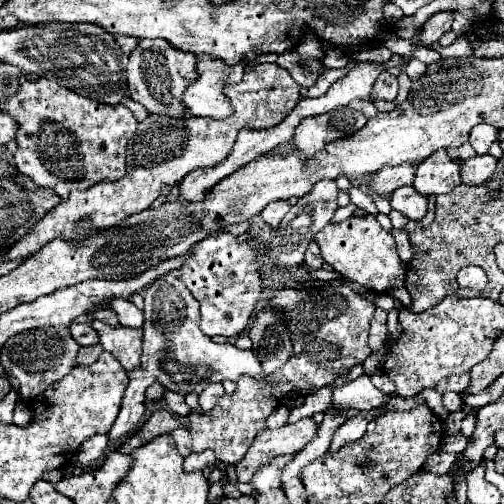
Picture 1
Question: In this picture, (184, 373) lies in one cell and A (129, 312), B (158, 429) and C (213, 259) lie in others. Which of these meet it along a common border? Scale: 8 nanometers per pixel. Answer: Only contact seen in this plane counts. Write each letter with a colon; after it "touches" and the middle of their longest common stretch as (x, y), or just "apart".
A: touches (143, 319)
B: touches (127, 437)
C: touches (198, 305)

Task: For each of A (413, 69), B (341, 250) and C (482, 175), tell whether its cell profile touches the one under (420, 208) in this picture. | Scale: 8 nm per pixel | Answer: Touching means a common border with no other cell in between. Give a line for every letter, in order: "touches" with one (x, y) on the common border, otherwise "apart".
A: apart
B: apart
C: apart

